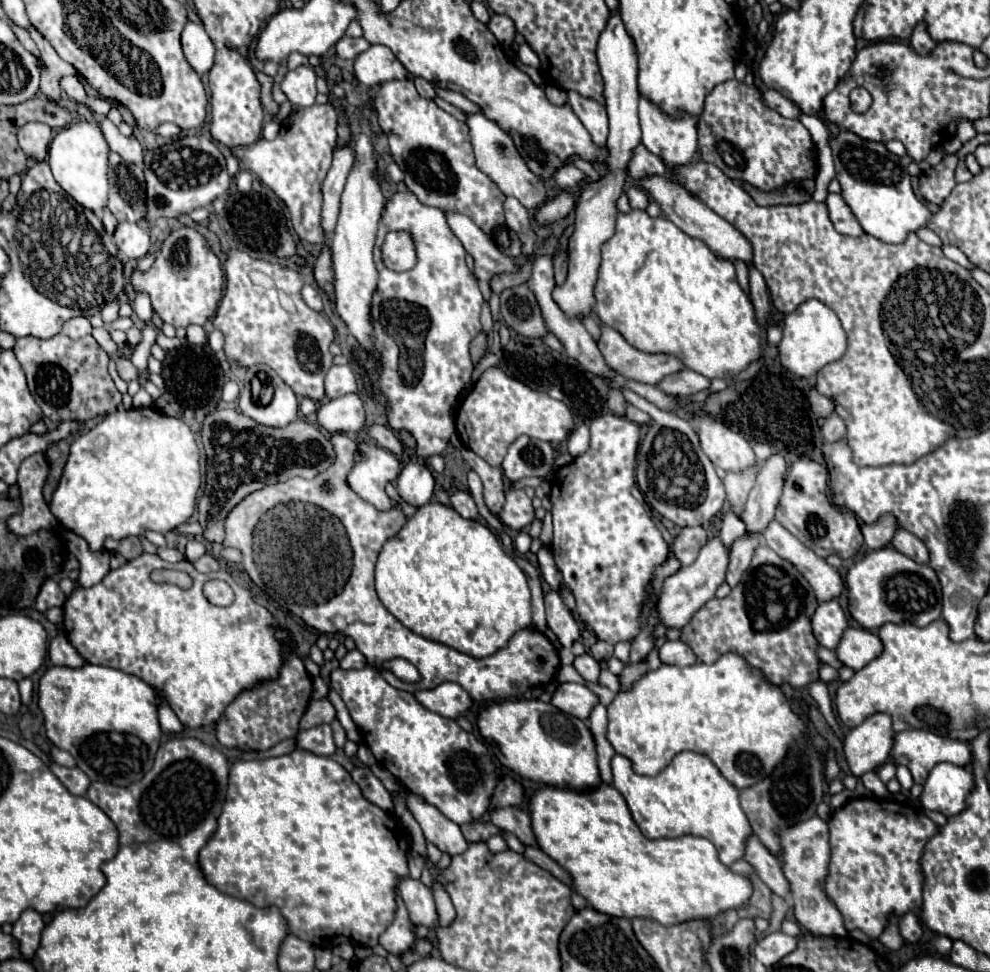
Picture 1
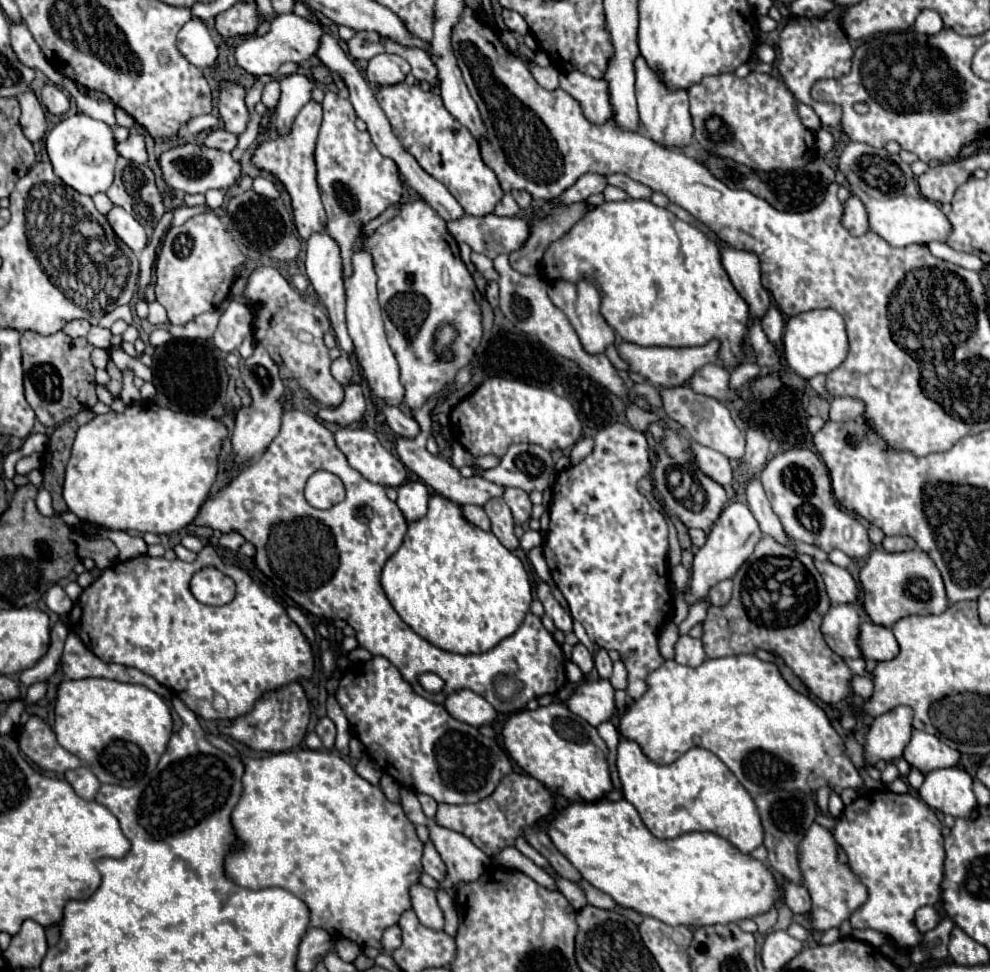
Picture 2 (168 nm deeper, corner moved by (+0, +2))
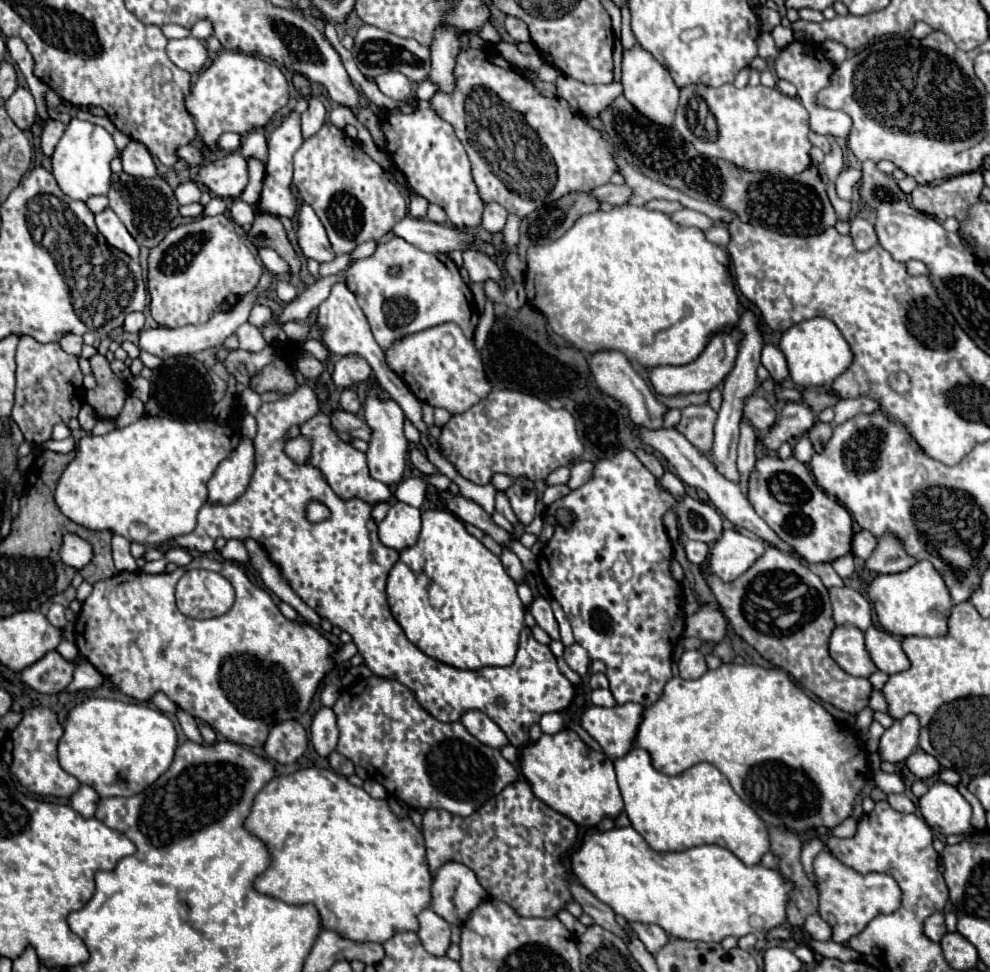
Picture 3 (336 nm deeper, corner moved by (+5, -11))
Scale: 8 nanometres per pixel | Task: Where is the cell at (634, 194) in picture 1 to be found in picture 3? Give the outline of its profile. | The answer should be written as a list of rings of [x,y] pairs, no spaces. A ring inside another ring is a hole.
[[[686,207],[680,209],[680,211],[676,211],[676,213],[672,213],[670,219],[676,221],[678,225],[682,225],[682,227],[696,227],[696,229],[702,229],[702,231],[712,227],[712,219],[710,217],[706,217],[706,215],[698,213],[698,211],[686,209]]]

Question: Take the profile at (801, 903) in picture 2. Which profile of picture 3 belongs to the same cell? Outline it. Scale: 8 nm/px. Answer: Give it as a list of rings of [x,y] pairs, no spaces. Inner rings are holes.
[[[812,913],[806,917],[804,925],[802,925],[802,931],[808,933],[810,937],[818,939],[818,941],[828,941],[830,939],[830,927],[828,923],[822,921],[822,917],[818,913]]]

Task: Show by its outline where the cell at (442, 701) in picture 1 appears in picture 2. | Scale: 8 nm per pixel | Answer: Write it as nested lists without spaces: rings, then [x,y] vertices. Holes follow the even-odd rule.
[[[459,690],[459,692],[449,694],[445,708],[453,718],[467,722],[475,728],[489,726],[497,718],[497,710],[483,696],[471,690]]]

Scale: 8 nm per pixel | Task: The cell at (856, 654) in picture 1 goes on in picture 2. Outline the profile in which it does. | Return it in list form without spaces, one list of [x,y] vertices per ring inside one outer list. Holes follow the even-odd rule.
[[[863,622],[861,632],[859,632],[859,648],[863,652],[863,658],[873,658],[873,660],[891,660],[899,654],[899,644],[895,642],[895,636],[891,628],[873,624],[873,622]]]

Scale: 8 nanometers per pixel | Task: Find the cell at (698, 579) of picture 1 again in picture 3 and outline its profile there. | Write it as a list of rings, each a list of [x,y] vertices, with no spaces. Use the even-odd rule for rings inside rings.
[[[732,527],[722,531],[722,537],[712,545],[708,555],[710,573],[720,577],[724,583],[734,581],[742,575],[766,547],[760,541],[752,541]]]

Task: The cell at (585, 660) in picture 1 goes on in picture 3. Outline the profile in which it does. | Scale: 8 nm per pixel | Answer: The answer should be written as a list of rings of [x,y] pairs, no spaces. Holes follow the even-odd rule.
[[[570,645],[564,649],[564,661],[570,665],[570,669],[574,669],[580,677],[584,677],[588,673],[588,667],[590,667],[590,657],[588,653],[578,645]]]

